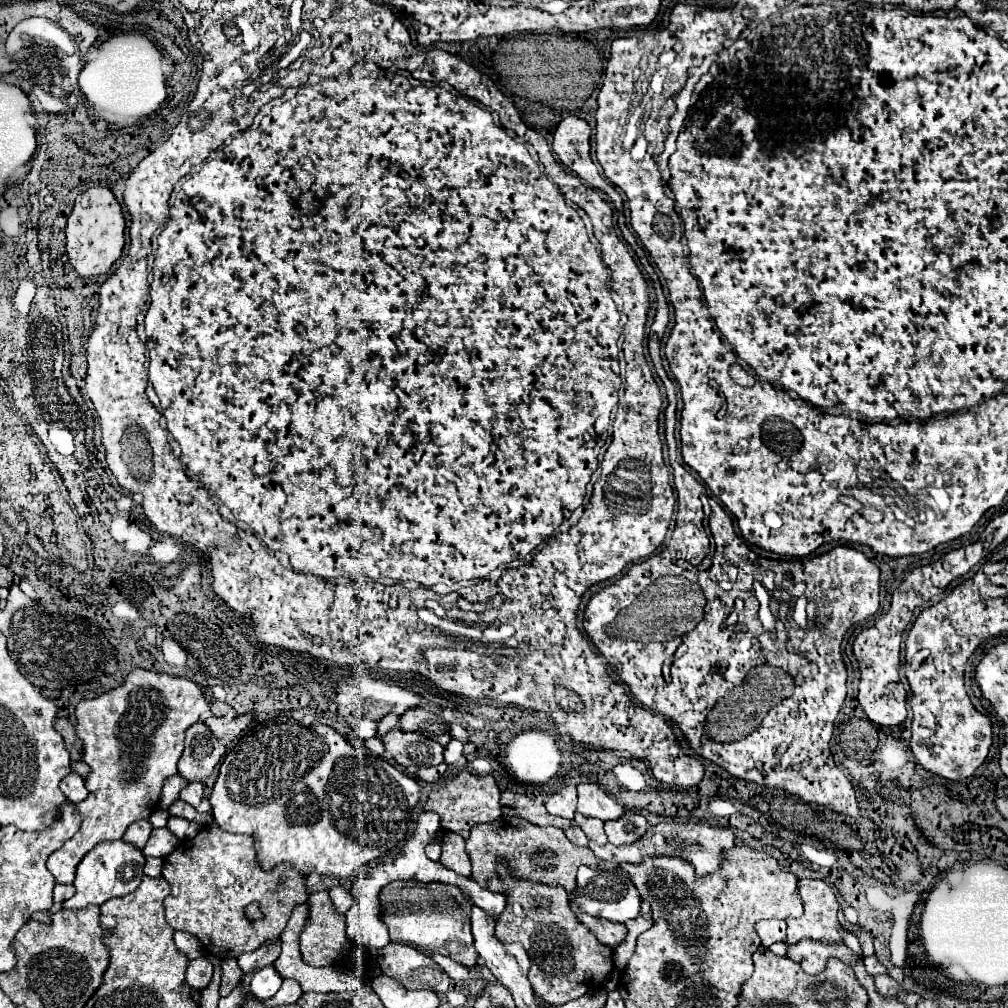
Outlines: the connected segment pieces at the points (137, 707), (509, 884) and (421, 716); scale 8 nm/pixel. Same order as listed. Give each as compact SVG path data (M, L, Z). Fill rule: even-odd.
M136 668L134 672L130 672L122 686L110 692L104 692L92 700L84 698L78 702L76 732L78 732L78 738L84 740L84 762L92 768L90 776L86 778L86 788L90 794L84 802L76 804L78 812L84 816L80 830L60 850L48 856L46 866L58 884L72 884L76 866L80 864L84 854L88 854L96 844L106 842L106 840L110 842L120 840L132 822L150 818L150 814L158 806L164 780L178 772L176 762L184 750L184 732L192 724L208 716L210 716L208 702L192 680L174 678L168 674L156 674L156 672L148 672L142 668Z
M496 860L496 872L504 884L506 908L496 918L496 938L504 944L520 942L532 962L528 980L534 994L548 1004L558 1006L580 998L590 990L602 988L608 974L614 970L612 950L596 940L596 936L572 914L568 894L564 888L550 888L548 884L532 884L532 880L516 880L508 872L508 860ZM544 894L552 894L550 910L538 910L544 904Z
M410 708L400 716L400 730L404 732L424 732L424 736L440 742L442 746L448 744L450 734L444 718L424 710L424 708Z

